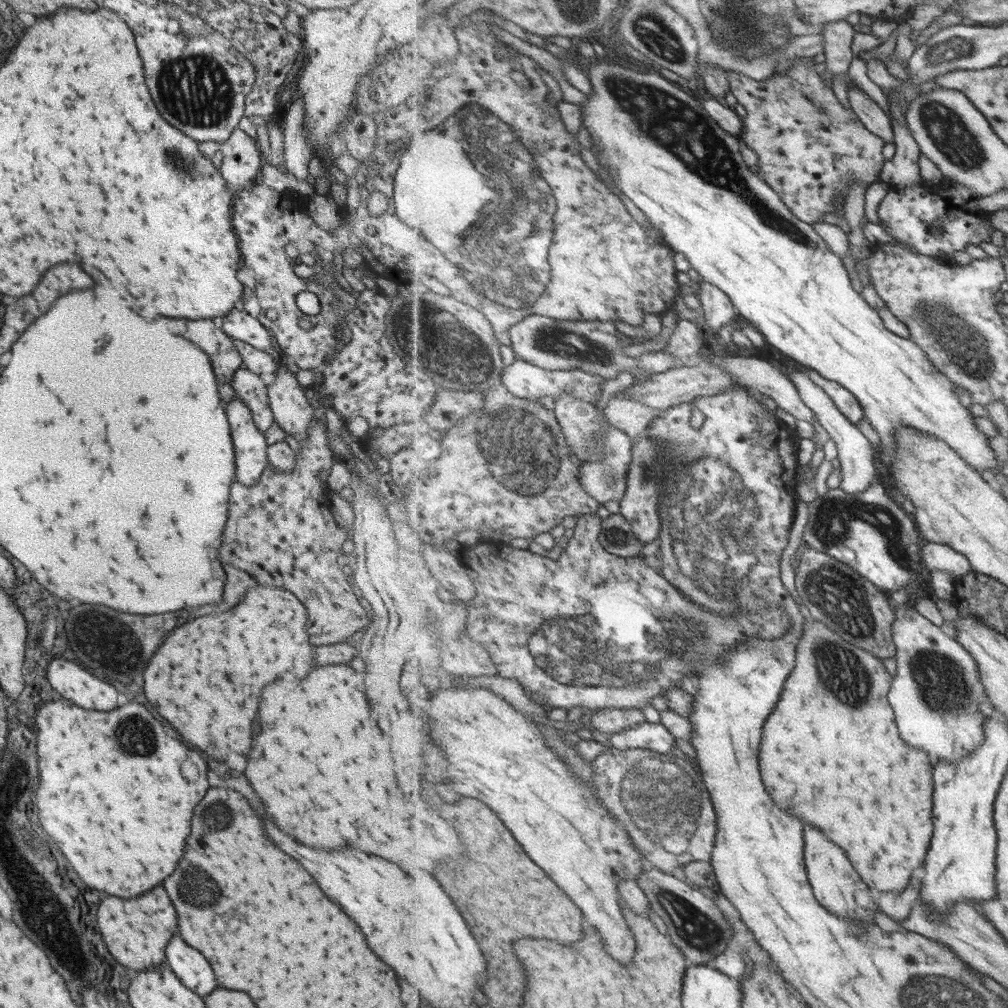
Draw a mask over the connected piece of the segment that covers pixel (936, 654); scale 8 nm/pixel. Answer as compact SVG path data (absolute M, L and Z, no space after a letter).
M904 603L895 609L897 618L893 624L894 643L898 671L891 686L891 704L895 706L899 730L911 746L925 750L933 765L939 762L959 762L969 754L975 754L986 740L986 724L989 718L979 710L979 704L992 704L983 685L982 673L973 654L958 639L948 635L940 626L921 616L913 605Z

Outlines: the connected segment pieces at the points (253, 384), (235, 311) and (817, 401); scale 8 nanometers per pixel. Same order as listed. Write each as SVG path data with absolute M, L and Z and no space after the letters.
M243 367L239 368L230 378L230 385L235 398L245 403L250 410L254 425L261 432L266 431L274 420L268 405L266 385L259 379L259 375Z
M235 307L221 317L221 328L227 336L260 351L270 348L273 338L267 329L245 311Z
M792 369L787 375L799 389L805 404L816 414L818 422L824 427L830 438L837 443L836 456L844 472L844 479L840 489L845 490L847 494L863 494L867 488L871 488L877 482L878 470L873 466L873 445L865 438L865 434L859 430L857 425L853 424L839 410L839 407L827 394L827 391L813 382L807 371L802 372L801 370Z

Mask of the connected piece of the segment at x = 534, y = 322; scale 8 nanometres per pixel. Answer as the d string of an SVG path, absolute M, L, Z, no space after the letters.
M532 314L518 319L511 333L512 351L516 358L534 363L547 370L571 370L573 368L601 375L607 380L617 378L621 372L629 372L637 378L644 372L668 372L675 367L672 356L661 360L663 354L647 354L637 360L625 354L627 340L617 331L612 321L564 321Z

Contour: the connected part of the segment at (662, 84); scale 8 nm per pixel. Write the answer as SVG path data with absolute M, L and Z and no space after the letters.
M611 60L607 62L593 62L587 69L592 84L592 93L579 107L582 112L582 126L586 128L592 140L592 152L599 158L600 166L604 167L612 177L614 184L624 193L635 206L637 206L648 218L649 222L661 231L663 241L672 248L673 252L681 253L686 257L690 266L698 273L701 281L707 281L721 289L738 309L739 314L754 324L766 337L766 340L782 354L789 356L796 362L809 369L816 370L829 380L841 383L848 388L859 400L864 408L866 419L876 430L881 445L894 452L898 449L898 430L904 426L913 427L927 434L936 436L952 446L976 471L995 468L997 460L993 450L989 448L989 437L977 429L975 417L969 409L961 405L957 395L956 386L949 378L938 370L938 366L929 360L927 353L919 344L907 338L901 338L890 332L883 326L881 316L873 310L873 307L865 302L861 293L853 290L853 282L849 278L849 272L843 264L844 260L833 253L827 242L815 231L813 225L803 222L783 202L782 195L763 179L760 174L751 172L751 168L745 164L741 154L741 138L723 130L722 126L707 112L703 101L694 98L692 92L682 89L676 83L663 78L662 75L636 72L620 65L615 65Z

